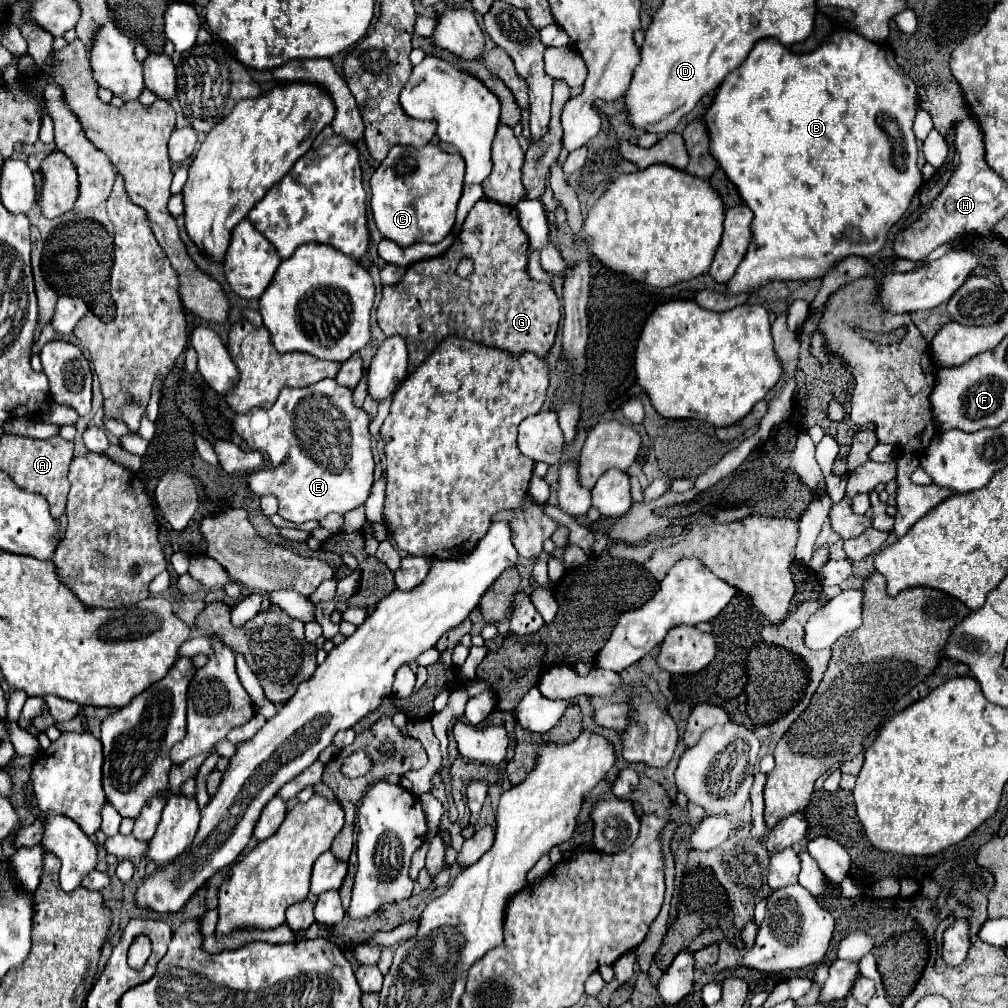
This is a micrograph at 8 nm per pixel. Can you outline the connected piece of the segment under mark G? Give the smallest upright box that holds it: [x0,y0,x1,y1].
[376,200,560,372]

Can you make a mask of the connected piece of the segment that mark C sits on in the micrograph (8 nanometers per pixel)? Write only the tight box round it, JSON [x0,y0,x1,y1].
[372,144,466,246]

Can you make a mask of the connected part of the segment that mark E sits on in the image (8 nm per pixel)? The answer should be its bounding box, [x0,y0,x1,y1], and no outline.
[234,378,374,523]

